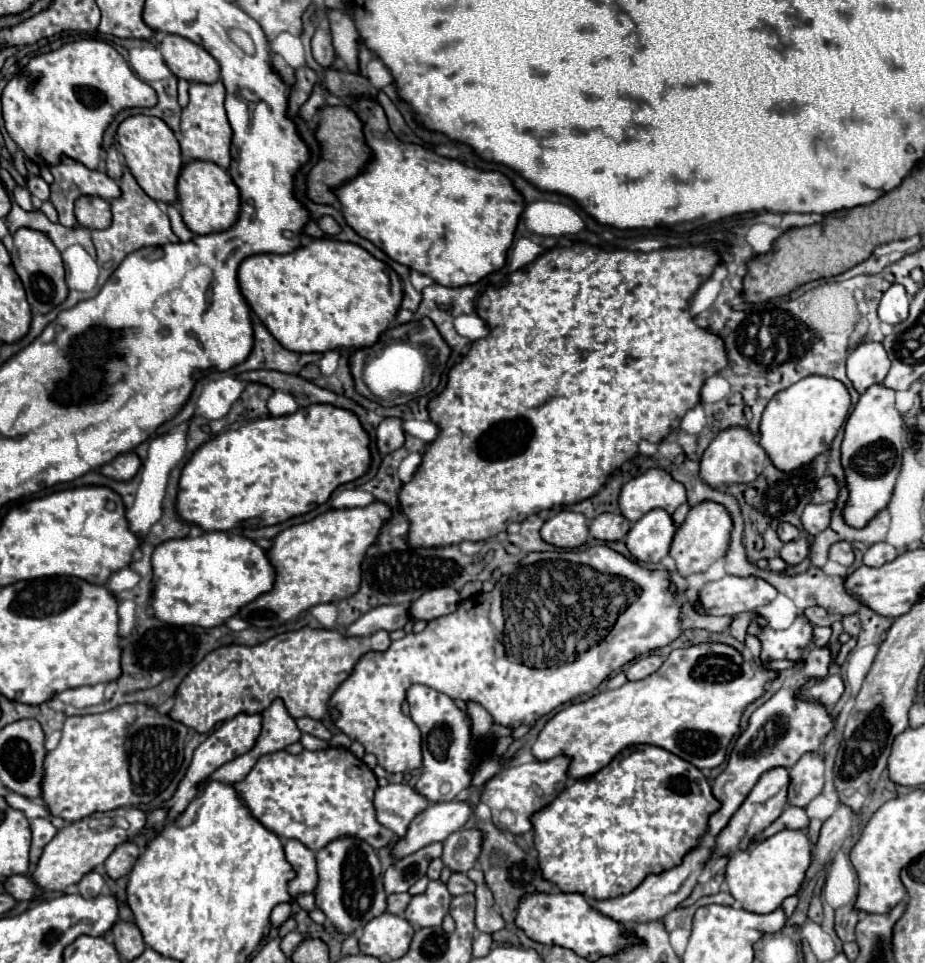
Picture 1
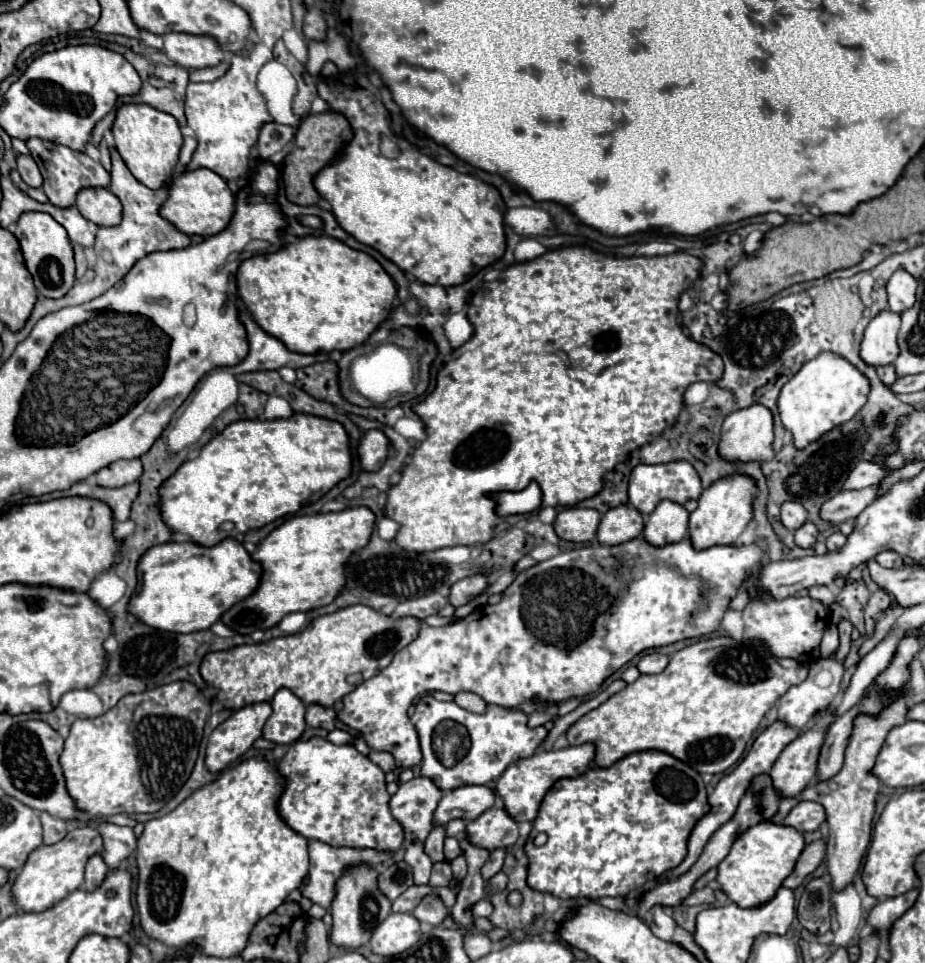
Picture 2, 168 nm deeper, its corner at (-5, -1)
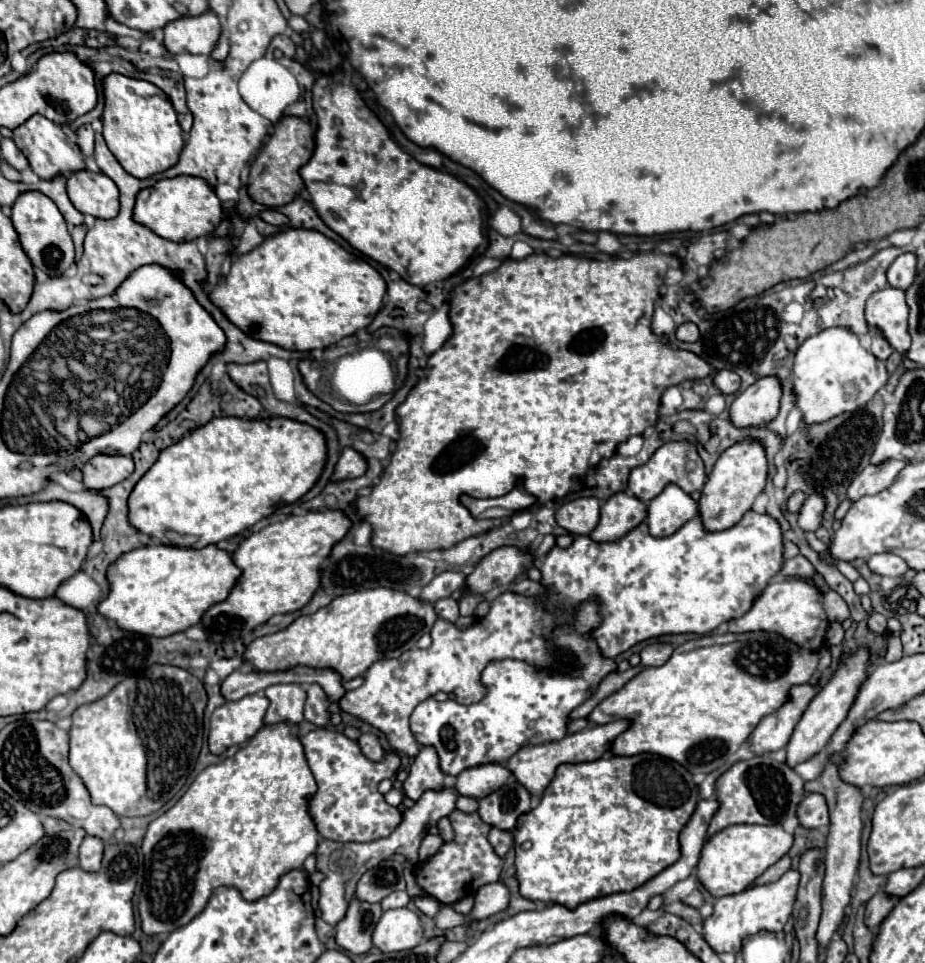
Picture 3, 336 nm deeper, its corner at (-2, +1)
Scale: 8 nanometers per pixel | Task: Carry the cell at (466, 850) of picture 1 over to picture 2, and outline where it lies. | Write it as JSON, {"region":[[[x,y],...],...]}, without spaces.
{"region":[[[502,807],[488,809],[466,825],[464,839],[486,851],[508,849],[518,839],[518,823]]]}

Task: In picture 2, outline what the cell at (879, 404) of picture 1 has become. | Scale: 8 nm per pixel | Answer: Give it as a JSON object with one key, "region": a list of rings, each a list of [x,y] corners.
{"region":[[[886,365],[886,367],[878,367],[876,369],[880,381],[886,385],[886,387],[892,387],[894,381],[896,381],[896,373],[894,373],[894,367],[892,365]]]}

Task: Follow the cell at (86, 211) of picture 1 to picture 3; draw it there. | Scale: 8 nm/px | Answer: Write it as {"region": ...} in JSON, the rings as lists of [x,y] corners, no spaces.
{"region":[[[73,171],[67,179],[67,193],[71,203],[85,215],[111,219],[119,213],[119,189],[105,173]]]}

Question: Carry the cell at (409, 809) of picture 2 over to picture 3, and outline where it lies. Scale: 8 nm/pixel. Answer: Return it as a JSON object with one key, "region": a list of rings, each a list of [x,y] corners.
{"region":[[[421,747],[403,789],[409,799],[417,801],[427,789],[441,789],[445,785],[445,773],[439,767],[439,755],[433,747]]]}

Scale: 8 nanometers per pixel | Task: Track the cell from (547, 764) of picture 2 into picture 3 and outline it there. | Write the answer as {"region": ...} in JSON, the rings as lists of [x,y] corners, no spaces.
{"region":[[[619,719],[619,721],[611,721],[607,725],[593,725],[589,729],[579,731],[579,733],[565,735],[559,741],[549,741],[549,743],[541,743],[541,745],[525,745],[509,759],[507,767],[513,771],[517,781],[527,787],[527,791],[531,795],[541,795],[545,791],[545,787],[551,783],[555,769],[561,763],[583,763],[583,761],[595,761],[595,759],[603,757],[603,753],[611,749],[613,739],[617,735],[621,735],[627,727],[629,727],[629,721]]]}

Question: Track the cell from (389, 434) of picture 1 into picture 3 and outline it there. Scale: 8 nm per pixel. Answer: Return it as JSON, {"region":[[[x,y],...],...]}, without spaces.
{"region":[[[347,447],[347,449],[341,451],[341,457],[339,457],[337,465],[335,465],[335,473],[331,475],[331,481],[355,479],[355,477],[361,477],[365,471],[367,471],[367,463],[361,457],[361,453]]]}

